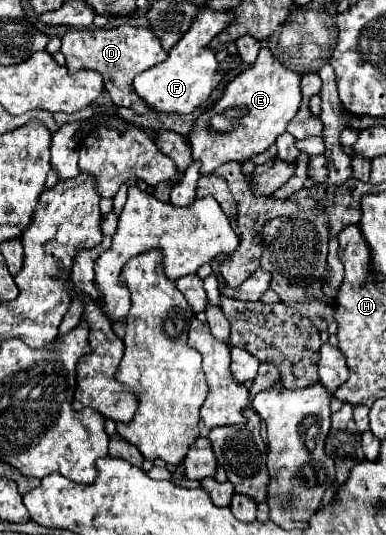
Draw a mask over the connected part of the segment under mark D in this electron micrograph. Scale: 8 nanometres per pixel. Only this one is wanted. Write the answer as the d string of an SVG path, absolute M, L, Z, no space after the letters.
M119 25L113 29L69 29L63 35L61 53L67 59L67 69L71 73L81 69L95 69L103 75L103 83L111 95L115 107L129 107L139 113L147 113L149 107L133 91L133 79L141 71L155 65L155 61L165 61L167 53L161 49L159 39L149 31L133 25Z

